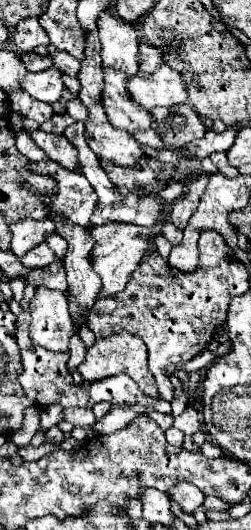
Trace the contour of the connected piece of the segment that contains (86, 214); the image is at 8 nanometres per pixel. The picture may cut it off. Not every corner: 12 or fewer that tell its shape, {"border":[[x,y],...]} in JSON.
{"border":[[51,159],[29,169],[53,175],[59,195],[45,199],[81,227],[97,207],[97,195],[83,173],[65,171]]}

